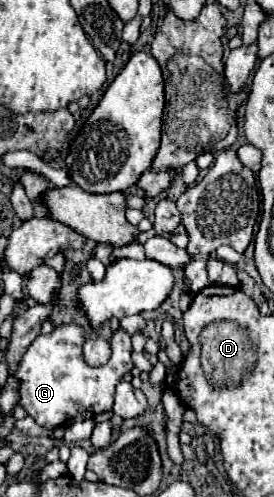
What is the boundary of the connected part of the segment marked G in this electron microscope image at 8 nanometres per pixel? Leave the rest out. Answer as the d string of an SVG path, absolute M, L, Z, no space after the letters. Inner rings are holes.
M77 324L59 326L51 334L39 334L27 348L17 378L21 380L21 406L43 428L67 428L75 420L87 420L113 408L113 394L119 380L133 370L131 340L127 332L119 330L111 338L109 364L89 368L83 360L85 332Z

